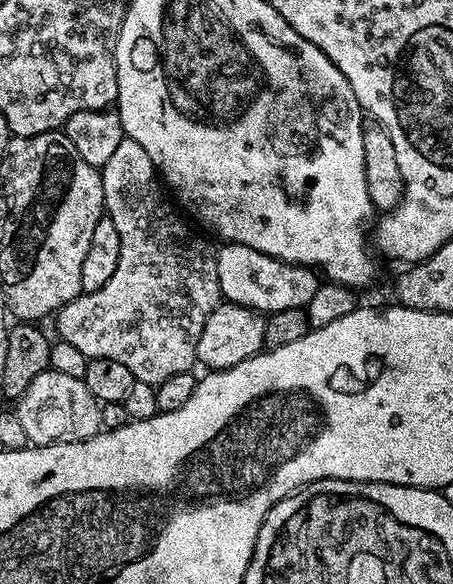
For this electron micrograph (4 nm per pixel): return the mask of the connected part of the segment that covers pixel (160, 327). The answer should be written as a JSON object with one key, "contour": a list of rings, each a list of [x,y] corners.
{"contour":[[[124,138],[122,145],[118,145],[117,151],[100,171],[100,180],[104,210],[107,218],[114,221],[122,241],[122,253],[118,253],[118,269],[114,269],[114,277],[110,277],[102,289],[94,293],[81,293],[60,308],[54,319],[56,331],[60,334],[57,336],[63,342],[76,346],[88,360],[110,357],[110,361],[126,365],[138,383],[159,385],[197,366],[196,350],[204,322],[222,302],[218,285],[217,248],[211,247],[202,236],[195,235],[184,224],[185,216],[180,216],[164,200],[156,166],[152,164],[150,153],[146,153],[138,141]]]}

